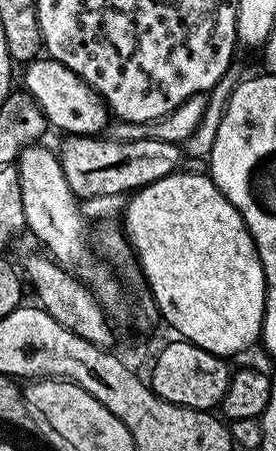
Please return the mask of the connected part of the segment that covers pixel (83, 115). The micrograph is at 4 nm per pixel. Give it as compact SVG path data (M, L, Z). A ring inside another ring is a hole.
M41 56L23 67L23 89L37 102L54 131L61 130L64 136L100 136L109 129L110 111L104 99L91 86L78 77L66 64Z

